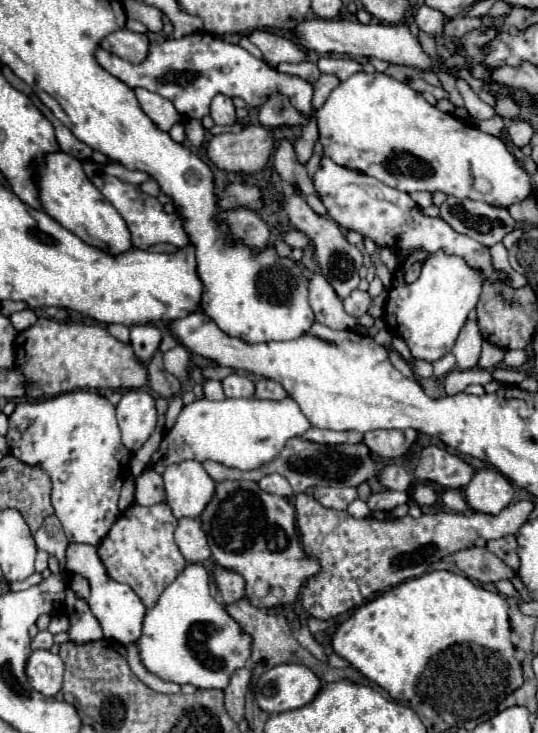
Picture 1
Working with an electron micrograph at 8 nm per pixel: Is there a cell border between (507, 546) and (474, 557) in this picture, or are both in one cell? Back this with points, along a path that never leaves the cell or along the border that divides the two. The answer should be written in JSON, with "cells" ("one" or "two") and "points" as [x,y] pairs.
{"cells":"two","points":[[486,547],[493,554],[499,556],[504,563],[507,563],[508,567],[517,571]]}

